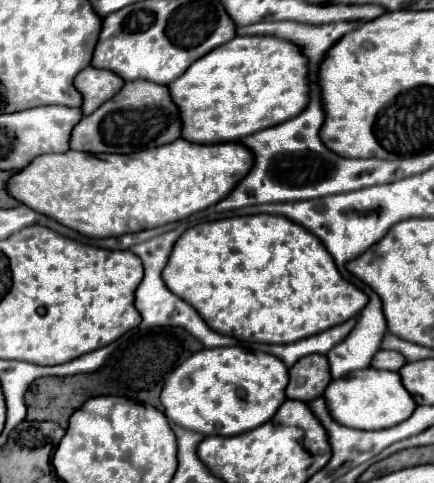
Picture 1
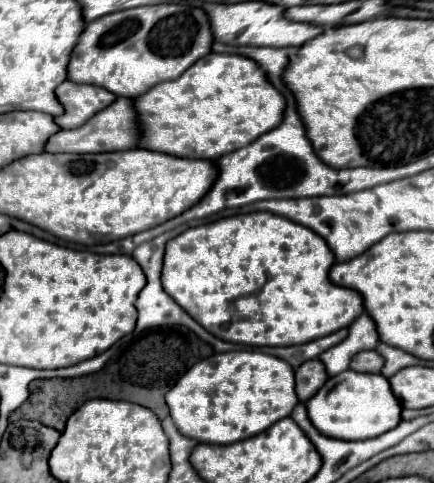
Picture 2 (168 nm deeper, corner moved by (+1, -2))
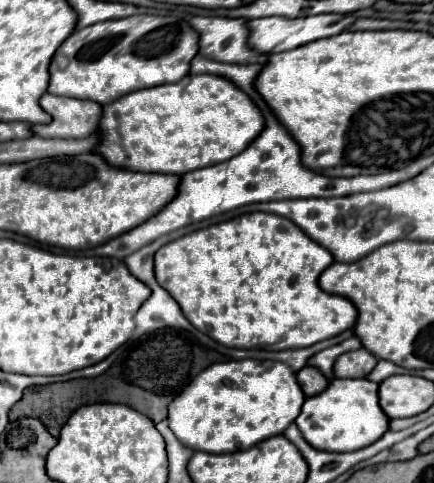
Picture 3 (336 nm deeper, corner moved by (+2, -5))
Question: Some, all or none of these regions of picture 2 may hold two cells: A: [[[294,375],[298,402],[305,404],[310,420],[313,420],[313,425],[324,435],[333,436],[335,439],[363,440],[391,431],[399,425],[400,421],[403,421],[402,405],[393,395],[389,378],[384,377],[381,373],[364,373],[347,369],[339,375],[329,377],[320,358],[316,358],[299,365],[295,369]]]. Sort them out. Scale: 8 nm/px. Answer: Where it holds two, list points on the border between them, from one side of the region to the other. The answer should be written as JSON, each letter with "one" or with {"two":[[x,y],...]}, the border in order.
{"A":{"two":[[329,377],[317,391],[304,403]]}}

